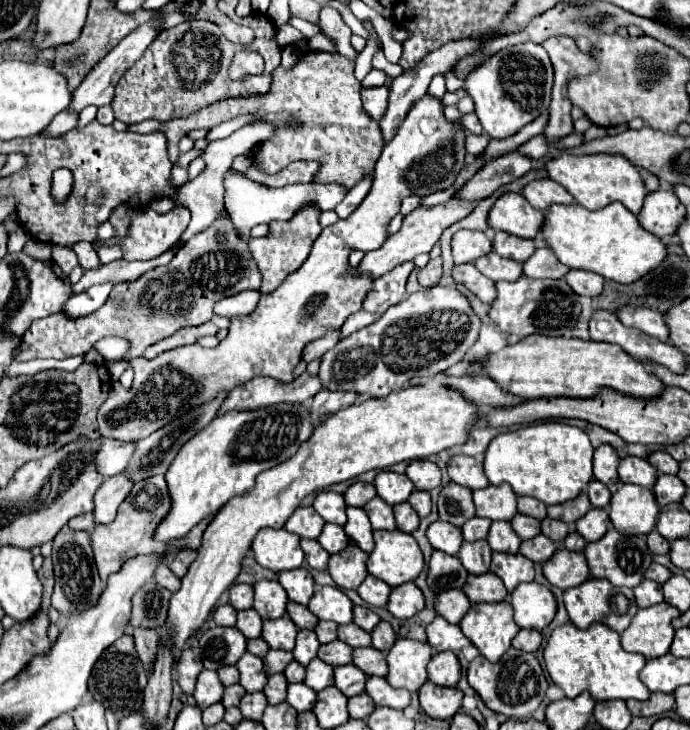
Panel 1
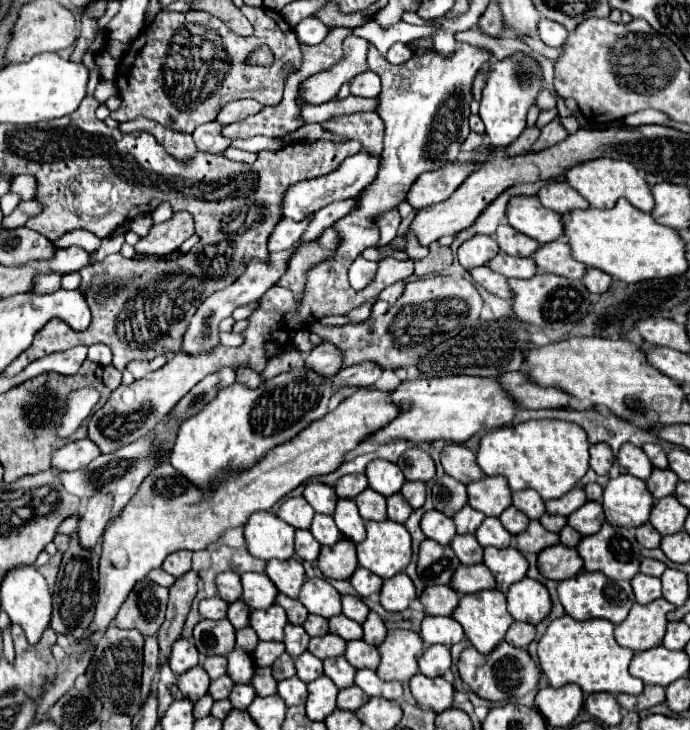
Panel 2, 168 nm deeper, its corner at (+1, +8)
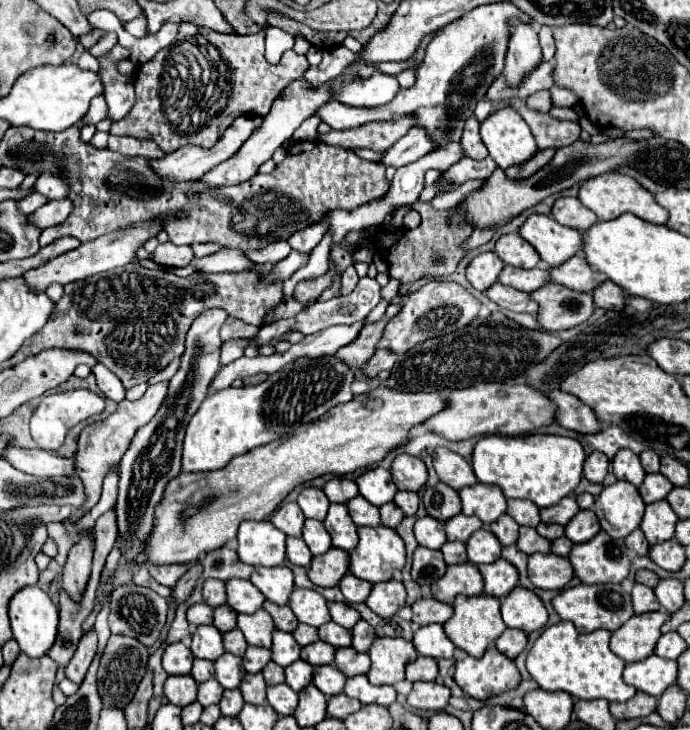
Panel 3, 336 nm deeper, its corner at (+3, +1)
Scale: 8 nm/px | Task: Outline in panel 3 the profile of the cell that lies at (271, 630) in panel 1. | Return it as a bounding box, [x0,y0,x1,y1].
[237,609,275,649]

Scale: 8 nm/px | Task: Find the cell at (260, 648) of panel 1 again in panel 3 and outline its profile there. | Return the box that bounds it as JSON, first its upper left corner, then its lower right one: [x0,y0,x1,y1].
[223,629,247,657]

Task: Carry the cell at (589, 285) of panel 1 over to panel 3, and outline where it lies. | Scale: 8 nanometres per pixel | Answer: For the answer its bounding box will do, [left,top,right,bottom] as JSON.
[593,281,625,311]

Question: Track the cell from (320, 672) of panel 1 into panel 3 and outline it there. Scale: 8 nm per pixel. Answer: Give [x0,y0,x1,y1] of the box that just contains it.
[285,659,313,691]

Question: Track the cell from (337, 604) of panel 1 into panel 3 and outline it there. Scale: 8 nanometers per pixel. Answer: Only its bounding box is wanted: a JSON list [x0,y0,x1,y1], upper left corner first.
[289,589,331,627]

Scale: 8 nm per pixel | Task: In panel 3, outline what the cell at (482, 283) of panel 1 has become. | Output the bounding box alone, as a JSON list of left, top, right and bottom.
[485,283,539,313]

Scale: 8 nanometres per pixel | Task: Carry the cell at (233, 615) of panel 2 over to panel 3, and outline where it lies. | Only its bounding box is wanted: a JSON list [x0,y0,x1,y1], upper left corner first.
[213,605,237,633]

